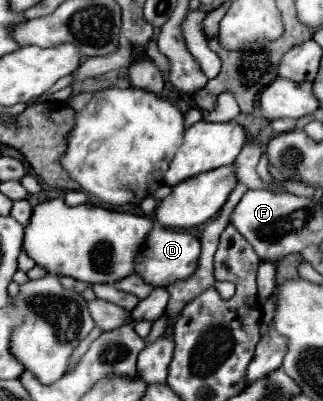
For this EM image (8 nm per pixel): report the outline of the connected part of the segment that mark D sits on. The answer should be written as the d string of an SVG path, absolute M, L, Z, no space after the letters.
M154 226L144 240L140 254L136 256L136 274L144 278L150 286L168 286L180 278L188 278L194 272L200 256L200 242L184 230L168 230Z

